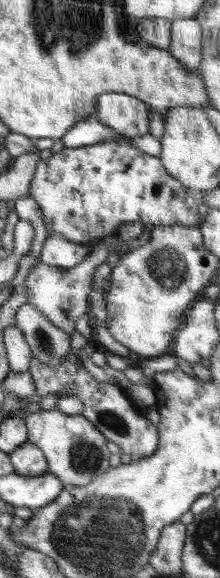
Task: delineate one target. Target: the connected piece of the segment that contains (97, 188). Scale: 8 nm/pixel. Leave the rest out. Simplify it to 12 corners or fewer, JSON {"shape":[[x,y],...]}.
{"shape":[[123,139],[40,159],[48,236],[198,227],[201,195]]}

